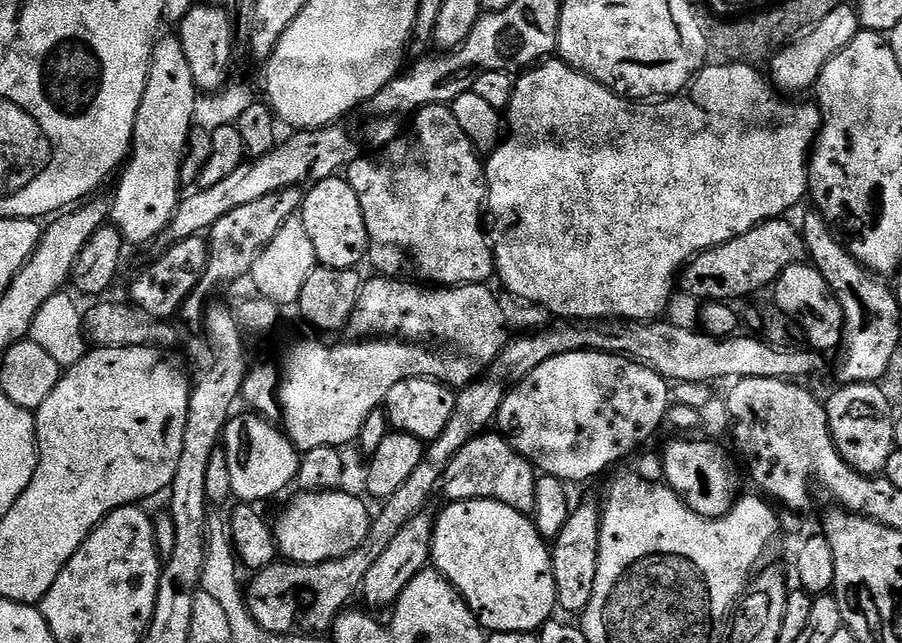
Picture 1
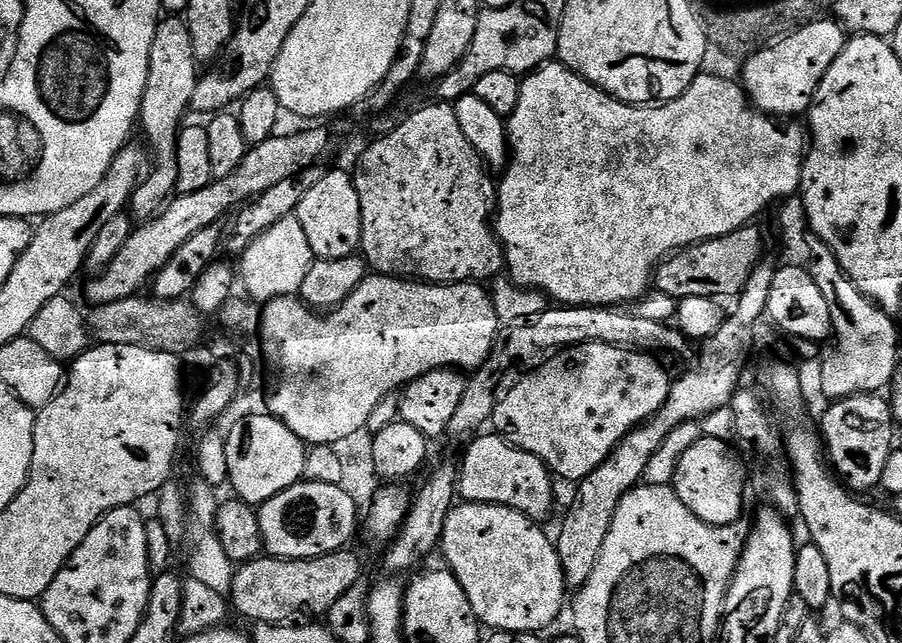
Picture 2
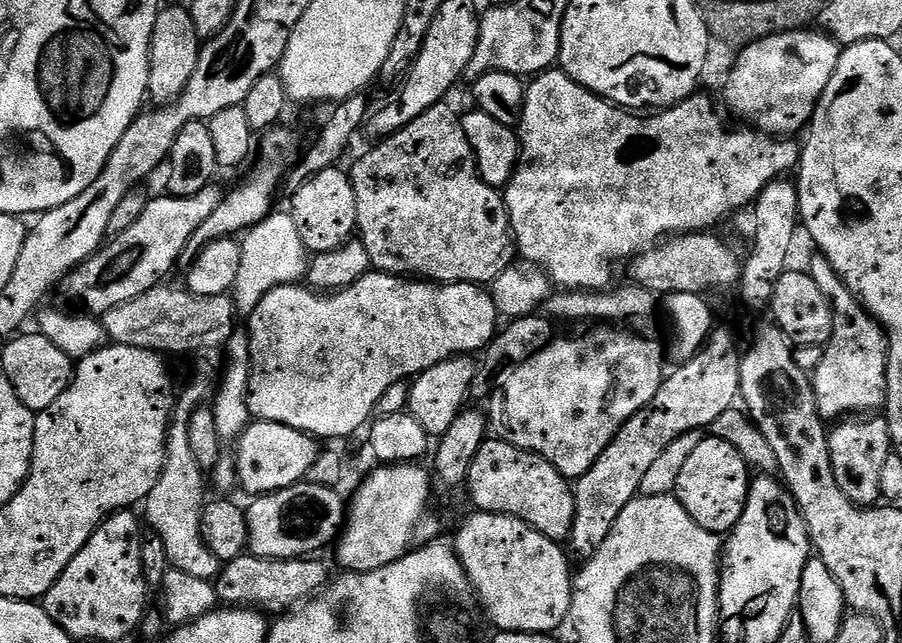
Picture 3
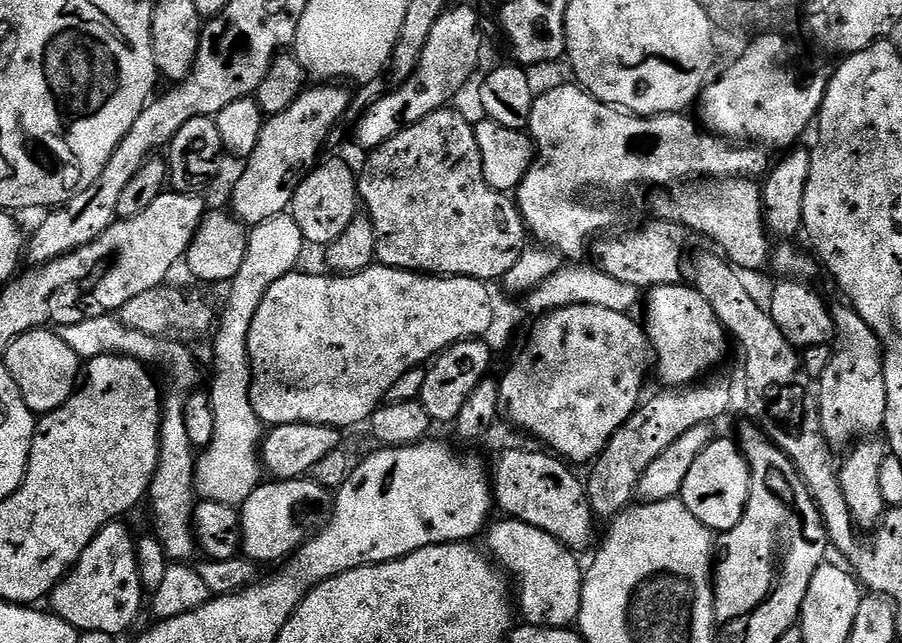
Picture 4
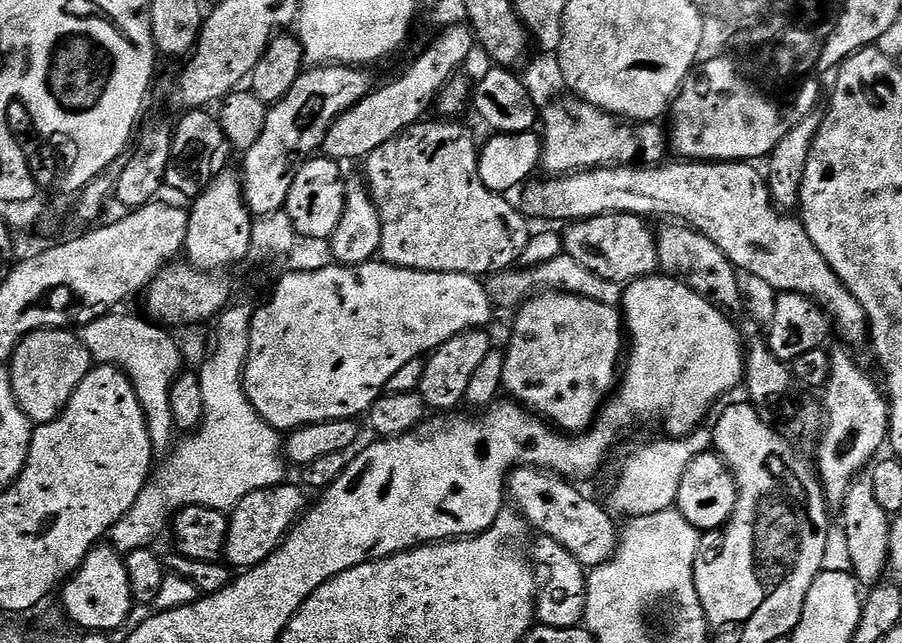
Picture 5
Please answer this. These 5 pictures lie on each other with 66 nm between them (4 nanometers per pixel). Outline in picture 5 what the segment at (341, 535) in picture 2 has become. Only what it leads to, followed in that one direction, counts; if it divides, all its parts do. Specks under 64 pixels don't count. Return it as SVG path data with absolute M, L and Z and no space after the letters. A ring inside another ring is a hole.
M285 482L266 490L254 490L254 494L246 494L246 498L242 498L242 502L231 509L223 559L233 569L247 570L268 560L270 554L274 554L277 546L283 544L284 537L303 517L306 511L306 492L303 487L293 484Z

